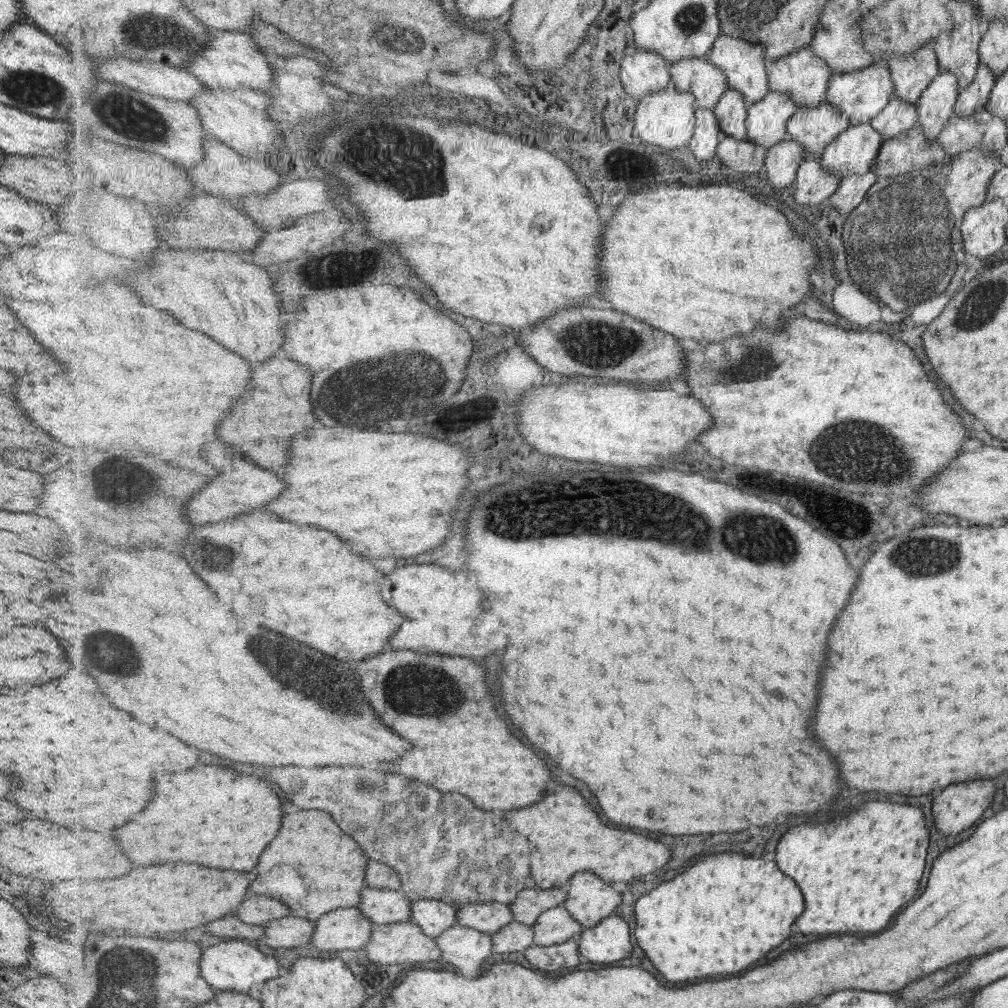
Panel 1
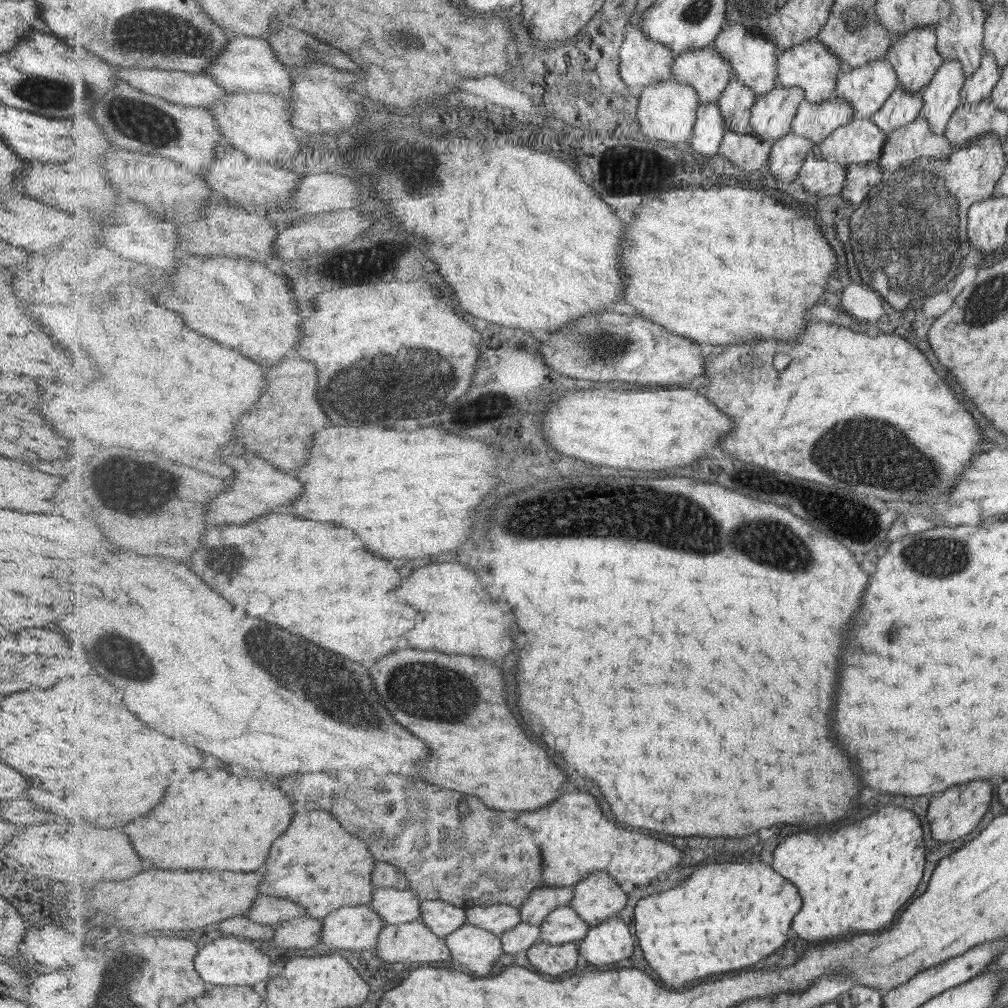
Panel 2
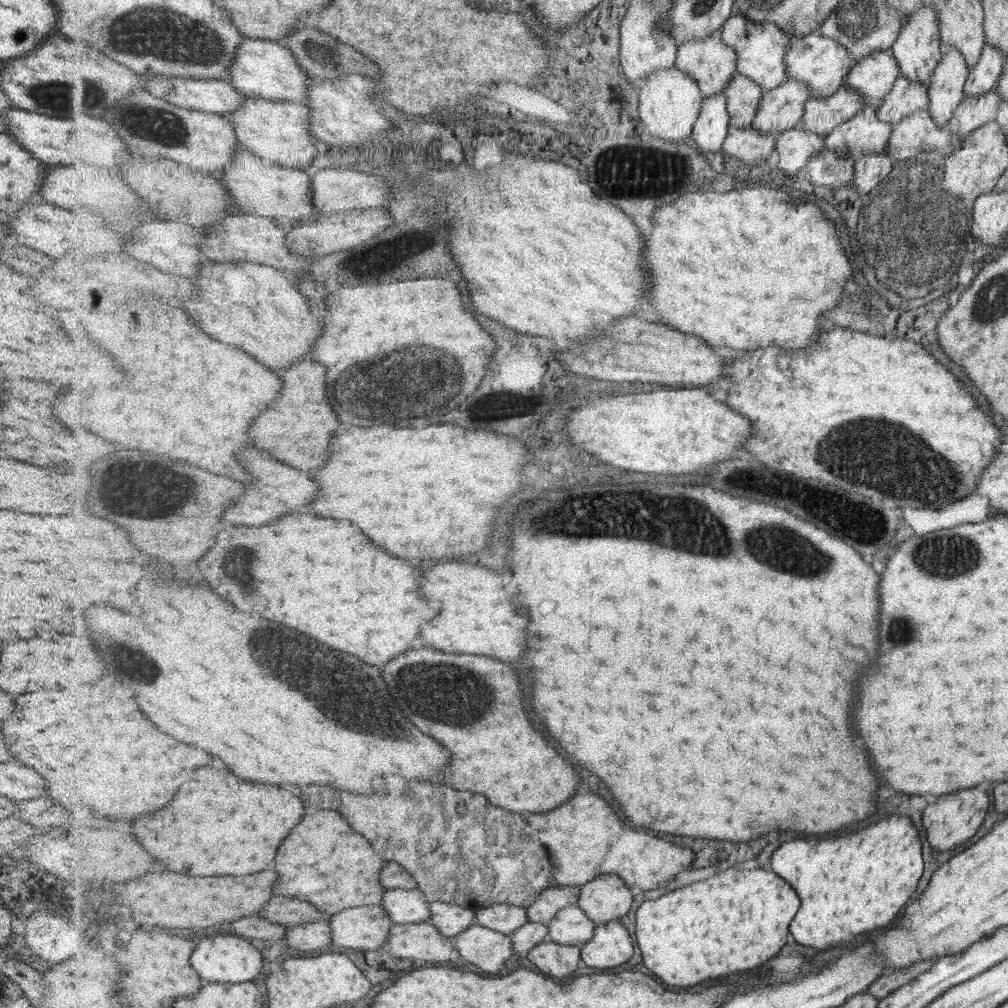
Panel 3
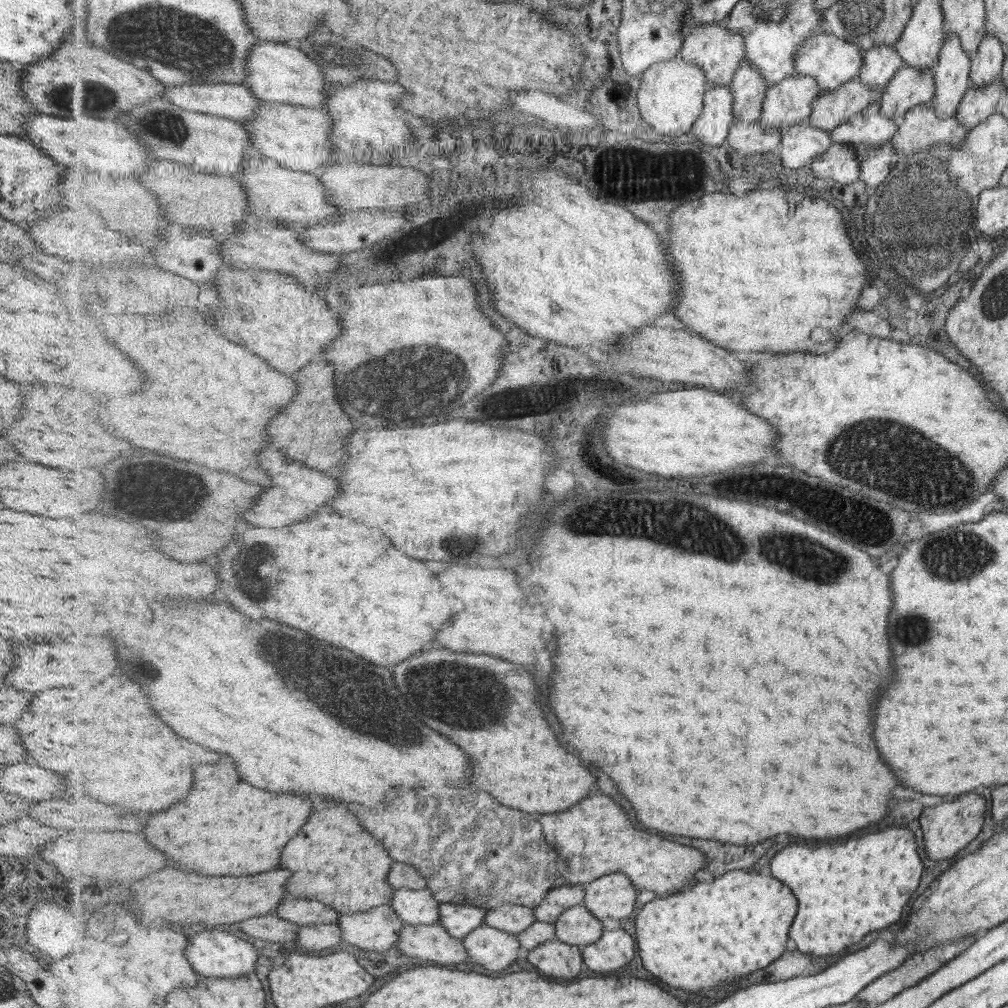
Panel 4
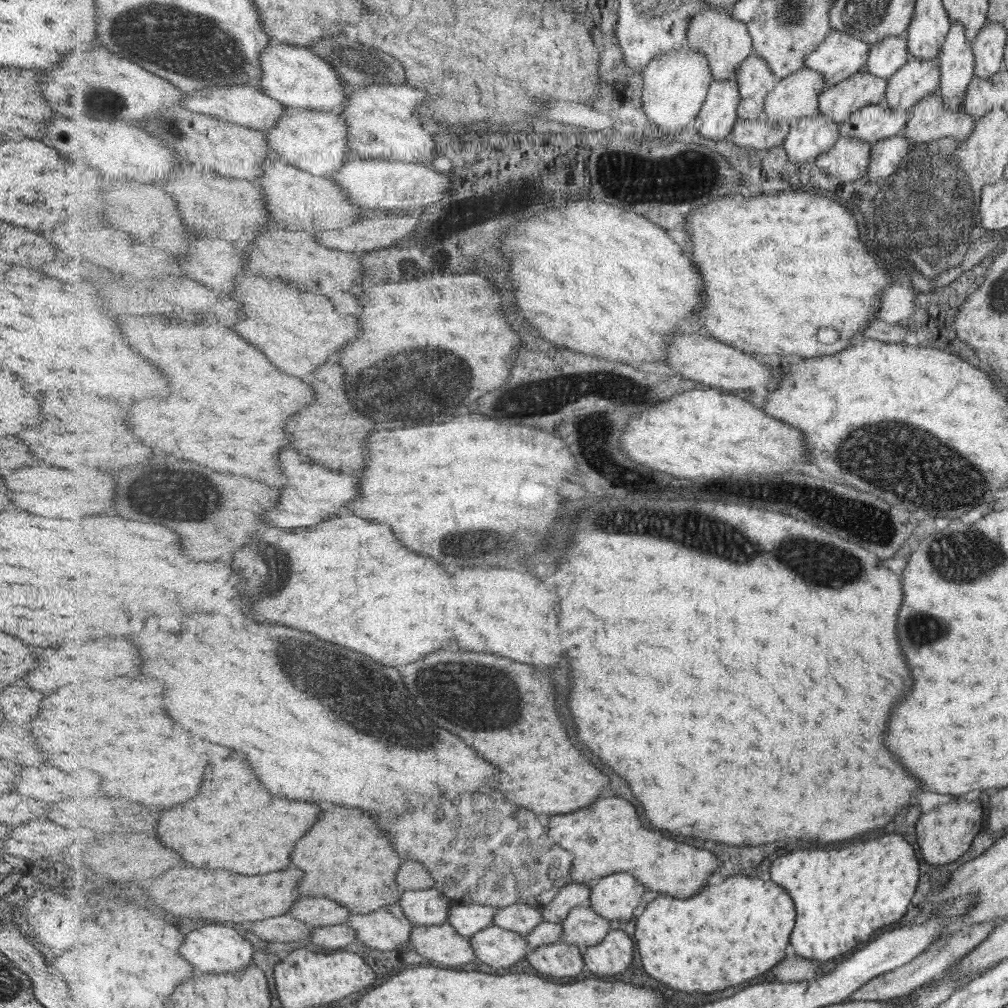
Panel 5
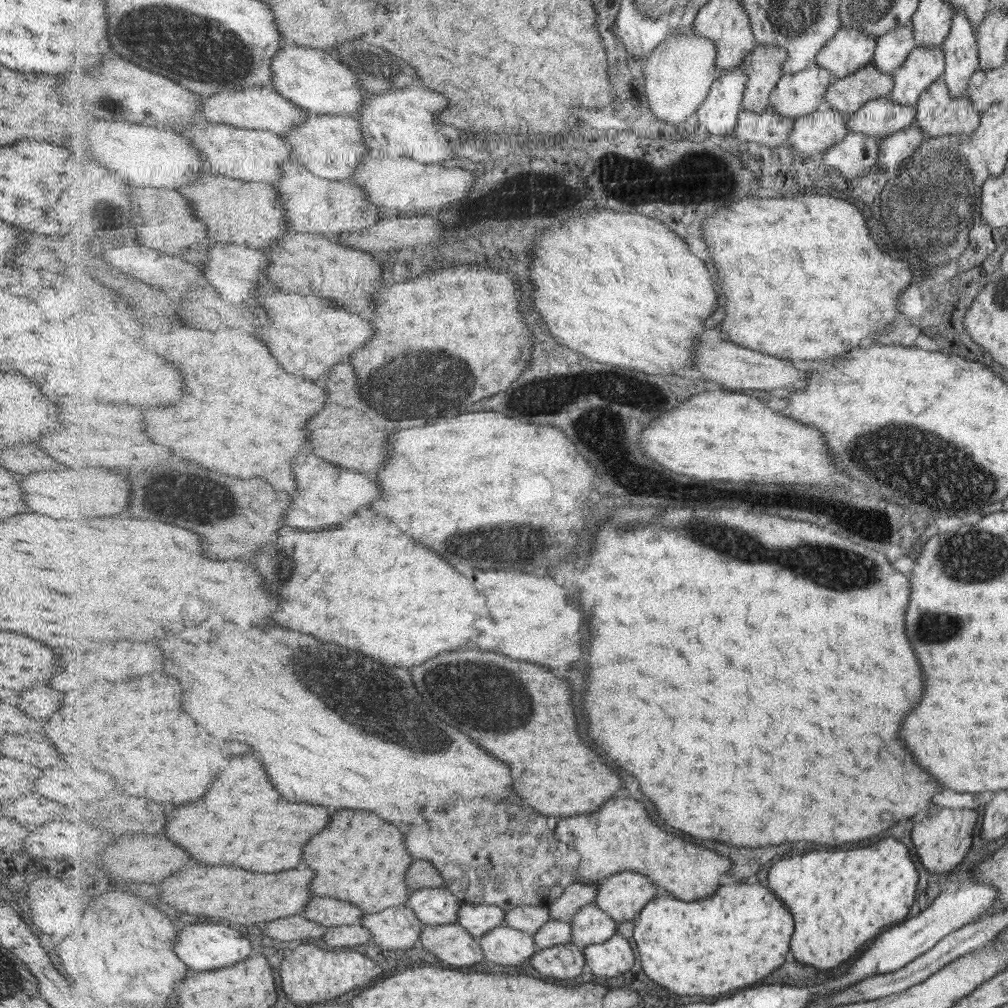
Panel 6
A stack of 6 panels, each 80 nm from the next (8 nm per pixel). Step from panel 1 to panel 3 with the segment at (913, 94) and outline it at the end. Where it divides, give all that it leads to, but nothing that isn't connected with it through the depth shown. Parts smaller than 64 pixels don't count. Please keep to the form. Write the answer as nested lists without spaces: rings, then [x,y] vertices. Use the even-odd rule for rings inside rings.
[[[931,7],[919,8],[915,16],[904,25],[899,38],[895,41],[890,53],[900,63],[900,74],[917,84],[928,82],[928,79],[942,57],[939,33],[939,14]]]

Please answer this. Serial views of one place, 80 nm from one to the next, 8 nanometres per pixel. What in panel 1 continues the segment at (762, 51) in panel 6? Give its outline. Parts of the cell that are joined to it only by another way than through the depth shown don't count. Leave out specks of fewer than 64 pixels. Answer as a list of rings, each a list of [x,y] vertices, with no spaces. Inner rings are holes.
[[[729,89],[723,94],[718,106],[713,110],[721,123],[723,136],[731,136],[735,140],[746,140],[749,138],[748,126],[746,125],[749,116],[749,106],[745,100],[745,95],[741,94],[739,90]]]

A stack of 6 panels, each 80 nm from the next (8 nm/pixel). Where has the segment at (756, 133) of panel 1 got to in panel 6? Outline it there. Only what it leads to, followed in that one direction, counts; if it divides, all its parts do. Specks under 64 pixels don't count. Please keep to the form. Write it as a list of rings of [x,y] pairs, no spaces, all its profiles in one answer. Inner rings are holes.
[[[812,63],[806,70],[782,76],[769,99],[770,105],[794,120],[825,107],[825,95],[834,76],[824,66]]]

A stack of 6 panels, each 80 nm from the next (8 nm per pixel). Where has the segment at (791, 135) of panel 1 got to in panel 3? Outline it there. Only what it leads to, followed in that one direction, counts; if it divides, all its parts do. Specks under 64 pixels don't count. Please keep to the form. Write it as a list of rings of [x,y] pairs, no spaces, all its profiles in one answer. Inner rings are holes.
[[[843,86],[836,94],[812,98],[805,103],[805,114],[798,128],[825,137],[839,125],[851,120],[864,107],[863,95],[854,88]]]

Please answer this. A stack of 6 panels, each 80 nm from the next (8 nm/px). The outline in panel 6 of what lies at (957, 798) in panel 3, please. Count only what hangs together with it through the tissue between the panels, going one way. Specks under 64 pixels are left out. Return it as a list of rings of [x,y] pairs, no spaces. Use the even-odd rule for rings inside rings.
[[[941,808],[937,814],[923,818],[913,828],[913,844],[917,848],[917,858],[929,872],[949,872],[963,860],[971,846],[973,826],[977,822],[977,814],[971,810],[949,810]]]

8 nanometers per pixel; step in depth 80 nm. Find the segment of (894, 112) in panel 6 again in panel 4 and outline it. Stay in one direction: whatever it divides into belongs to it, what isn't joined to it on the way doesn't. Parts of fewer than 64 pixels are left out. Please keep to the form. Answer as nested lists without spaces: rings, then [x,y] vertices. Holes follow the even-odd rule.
[[[872,103],[868,108],[853,115],[846,123],[831,131],[833,144],[849,144],[862,150],[883,146],[892,142],[900,121],[887,118],[881,112],[881,104]]]

